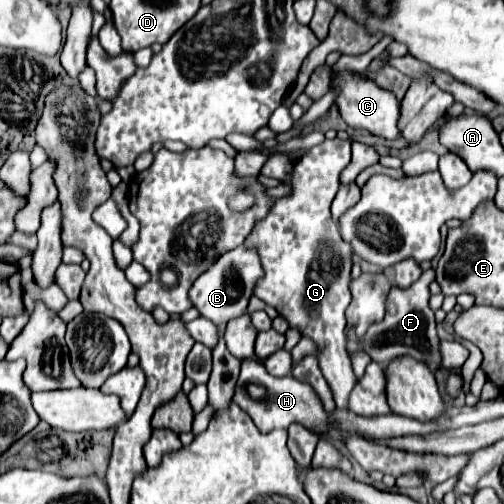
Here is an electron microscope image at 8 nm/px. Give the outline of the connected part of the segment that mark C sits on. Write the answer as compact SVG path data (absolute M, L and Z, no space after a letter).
M343 72L339 78L333 80L331 86L341 86L341 94L337 98L339 112L343 120L353 126L353 128L365 128L373 136L381 136L385 140L399 140L401 130L399 130L399 100L395 98L393 92L383 90L375 86L369 78L359 78L351 72Z

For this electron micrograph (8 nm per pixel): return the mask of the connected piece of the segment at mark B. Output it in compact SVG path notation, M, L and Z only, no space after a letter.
M243 244L235 250L229 250L227 254L221 254L217 258L217 262L195 280L195 286L191 286L191 290L189 290L189 298L191 298L193 306L201 312L203 318L221 326L221 324L229 322L231 318L245 314L247 302L253 294L253 286L261 276L263 276L263 270L259 264L257 250L247 248Z

